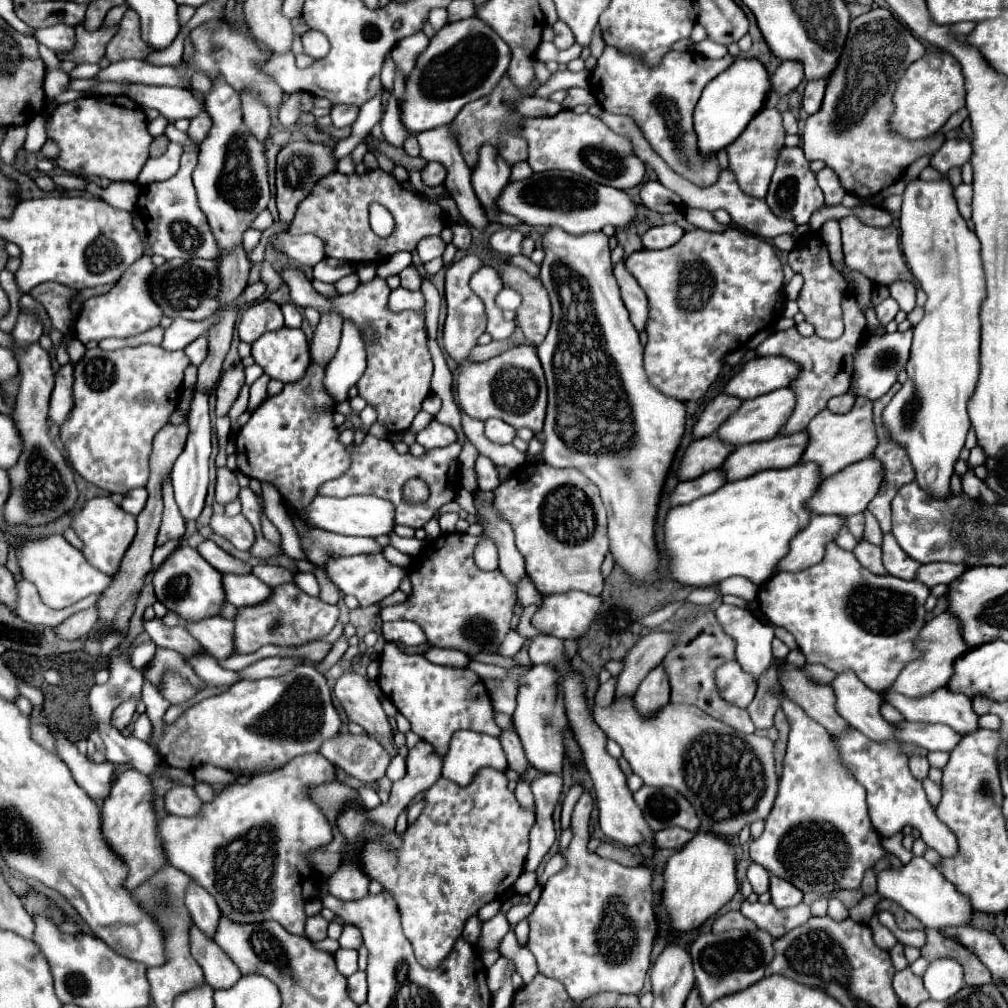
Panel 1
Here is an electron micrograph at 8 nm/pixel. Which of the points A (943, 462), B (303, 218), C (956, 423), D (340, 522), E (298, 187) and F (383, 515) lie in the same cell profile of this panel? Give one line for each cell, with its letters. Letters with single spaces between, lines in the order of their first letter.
A C
B
D F
E

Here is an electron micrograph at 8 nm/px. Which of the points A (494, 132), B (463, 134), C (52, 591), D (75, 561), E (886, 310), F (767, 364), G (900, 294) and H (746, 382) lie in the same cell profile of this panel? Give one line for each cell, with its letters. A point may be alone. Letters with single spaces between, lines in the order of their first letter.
A B
C D
E
F H
G

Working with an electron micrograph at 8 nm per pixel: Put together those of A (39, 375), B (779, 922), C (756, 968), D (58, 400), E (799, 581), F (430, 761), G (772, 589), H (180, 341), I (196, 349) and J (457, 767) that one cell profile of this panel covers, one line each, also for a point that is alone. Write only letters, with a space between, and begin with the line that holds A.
A
B
C
D
E G
F
H
I
J

